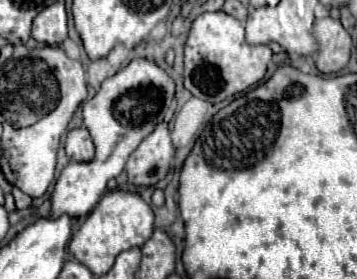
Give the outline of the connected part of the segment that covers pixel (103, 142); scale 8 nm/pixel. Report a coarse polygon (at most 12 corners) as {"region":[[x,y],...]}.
{"region":[[143,58],[81,108],[95,144],[67,164],[51,218],[87,216],[165,118],[175,82]]}

